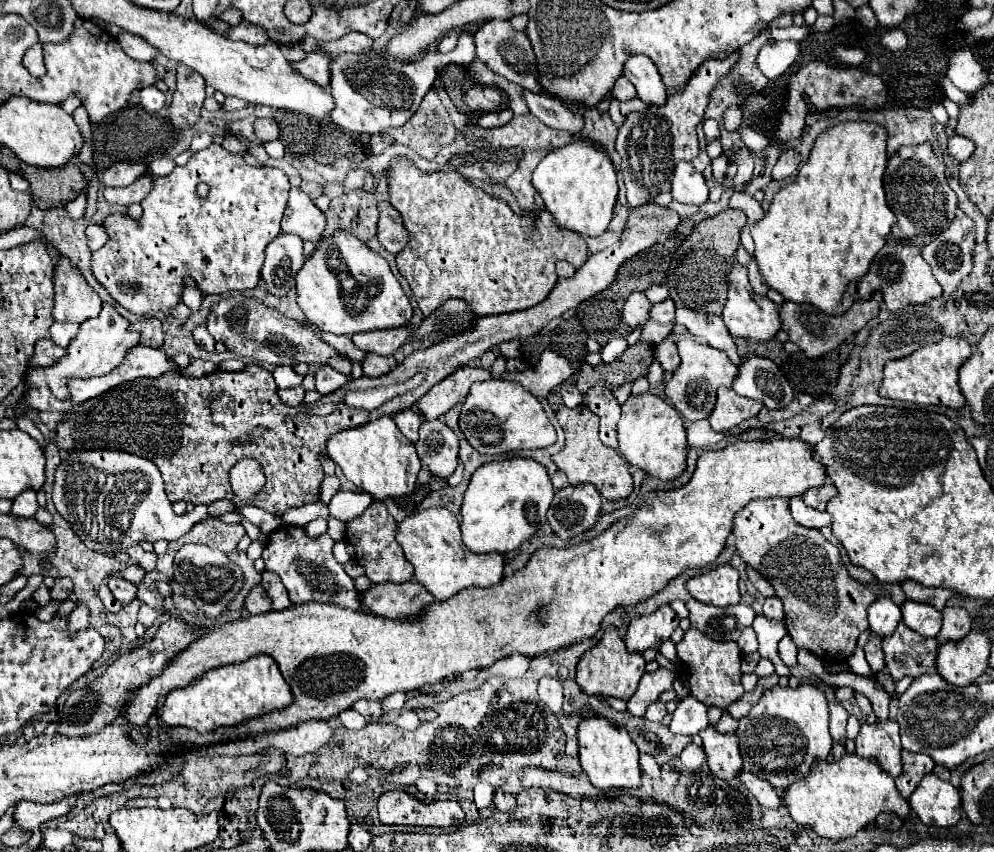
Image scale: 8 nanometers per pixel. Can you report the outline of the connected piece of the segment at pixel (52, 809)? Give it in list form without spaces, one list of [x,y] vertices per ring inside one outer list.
[[[67,796],[61,802],[53,802],[53,804],[33,804],[33,802],[23,800],[17,804],[15,820],[17,820],[19,828],[33,830],[33,828],[39,828],[41,824],[45,824],[47,820],[67,814],[75,806],[75,802],[77,802],[77,796]]]

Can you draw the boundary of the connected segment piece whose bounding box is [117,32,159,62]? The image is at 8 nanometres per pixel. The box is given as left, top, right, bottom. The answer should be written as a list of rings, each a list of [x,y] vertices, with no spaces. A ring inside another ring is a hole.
[[[121,32],[121,34],[117,34],[117,42],[121,44],[123,52],[125,52],[129,58],[139,60],[139,62],[151,62],[151,60],[159,54],[157,48],[145,44],[143,38],[133,36],[133,34],[129,34],[129,32]]]

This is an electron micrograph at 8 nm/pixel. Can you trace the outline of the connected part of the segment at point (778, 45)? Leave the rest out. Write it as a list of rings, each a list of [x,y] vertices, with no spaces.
[[[769,40],[757,56],[757,64],[759,70],[775,80],[779,78],[799,56],[801,52],[801,44],[795,40]]]

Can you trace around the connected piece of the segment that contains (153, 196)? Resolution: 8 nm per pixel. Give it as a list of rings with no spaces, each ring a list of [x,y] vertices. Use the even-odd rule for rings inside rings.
[[[211,144],[209,148],[193,154],[185,166],[175,166],[171,174],[151,176],[151,180],[153,188],[149,196],[141,200],[141,220],[113,214],[103,222],[109,242],[93,252],[91,268],[107,292],[129,312],[149,316],[159,310],[169,310],[181,300],[185,276],[191,276],[203,294],[255,288],[259,284],[265,248],[281,234],[279,224],[289,198],[289,180],[283,170],[249,166],[239,154],[231,154],[221,146]],[[199,184],[209,186],[209,194],[205,198],[197,194]]]

